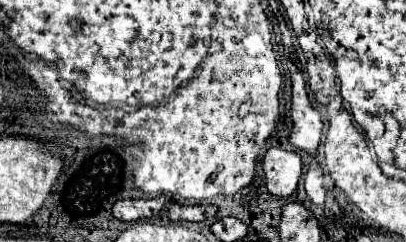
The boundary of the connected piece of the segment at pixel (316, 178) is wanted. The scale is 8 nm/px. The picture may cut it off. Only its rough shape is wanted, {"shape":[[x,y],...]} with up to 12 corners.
{"shape":[[310,160],[306,194],[316,206],[324,206],[323,170]]}

